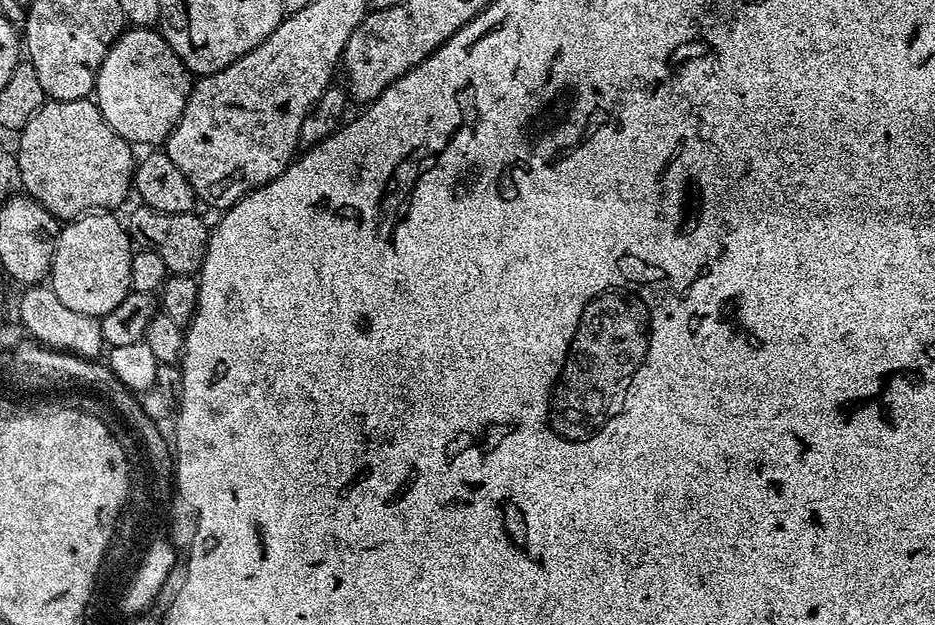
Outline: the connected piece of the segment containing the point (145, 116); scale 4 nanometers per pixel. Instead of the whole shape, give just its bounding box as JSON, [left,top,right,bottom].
[94,27,193,146]

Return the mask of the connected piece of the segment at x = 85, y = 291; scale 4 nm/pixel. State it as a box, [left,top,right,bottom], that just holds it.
[50,210,134,318]

